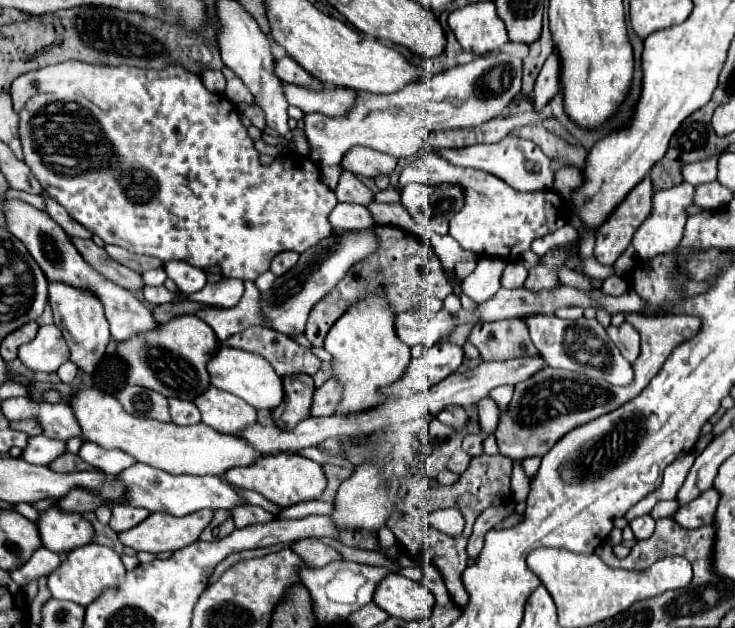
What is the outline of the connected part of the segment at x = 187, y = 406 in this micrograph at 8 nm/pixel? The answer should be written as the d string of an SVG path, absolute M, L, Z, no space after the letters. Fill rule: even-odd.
M167 398L169 400L169 412L171 412L171 422L179 426L191 426L201 422L201 414L197 406L189 400L179 400L179 398Z

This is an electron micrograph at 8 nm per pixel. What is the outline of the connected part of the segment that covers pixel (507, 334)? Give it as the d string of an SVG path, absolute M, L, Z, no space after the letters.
M519 318L487 322L473 328L469 342L479 348L483 360L511 360L521 356L537 356L527 326Z

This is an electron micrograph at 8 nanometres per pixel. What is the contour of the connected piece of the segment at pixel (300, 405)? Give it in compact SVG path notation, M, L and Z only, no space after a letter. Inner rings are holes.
M303 374L303 376L285 376L283 378L283 402L271 410L271 418L275 426L281 430L291 430L295 428L301 420L309 416L309 408L313 402L313 378Z

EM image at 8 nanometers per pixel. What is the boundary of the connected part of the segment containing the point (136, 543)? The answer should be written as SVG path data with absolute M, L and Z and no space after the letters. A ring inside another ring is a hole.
M213 510L193 512L189 516L171 516L167 512L153 512L137 528L121 532L119 538L123 544L151 554L157 552L175 552L193 544L201 532L213 520Z

